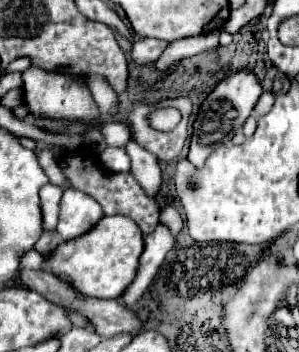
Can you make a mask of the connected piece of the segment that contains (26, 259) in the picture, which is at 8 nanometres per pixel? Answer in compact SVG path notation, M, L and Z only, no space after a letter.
M28 250L24 256L22 256L22 268L44 268L44 258L40 252L36 250Z

